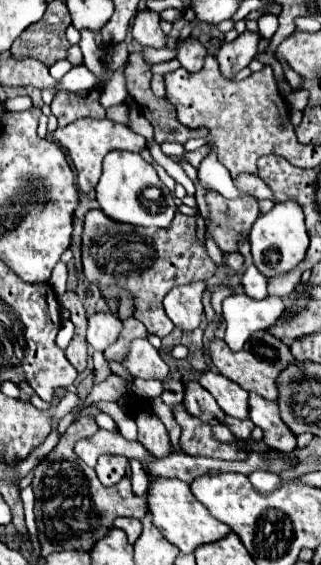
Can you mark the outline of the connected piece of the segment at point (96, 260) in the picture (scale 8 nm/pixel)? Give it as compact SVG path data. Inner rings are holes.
M89 211L83 229L83 273L93 285L119 285L135 295L135 319L139 319L149 333L165 337L173 331L171 319L161 305L163 297L177 285L211 279L217 265L209 257L205 245L197 237L197 219L175 213L169 229L145 229L115 223L103 211Z

